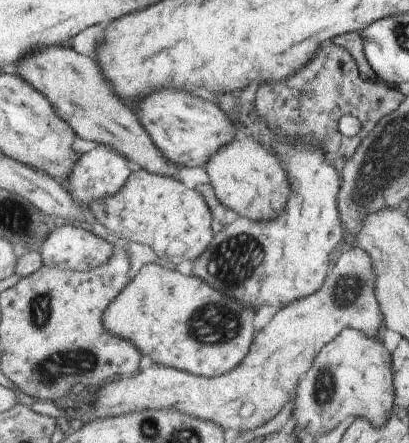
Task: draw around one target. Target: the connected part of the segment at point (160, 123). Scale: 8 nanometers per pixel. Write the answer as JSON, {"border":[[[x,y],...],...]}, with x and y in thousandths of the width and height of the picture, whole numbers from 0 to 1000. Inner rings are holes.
{"border":[[[438,201],[377,205],[362,219],[347,219],[328,233],[325,251],[364,296],[367,309],[386,336],[421,368],[450,377],[504,377],[518,350],[528,350],[543,332],[572,318],[577,287],[553,264],[553,255],[504,223]]]}

